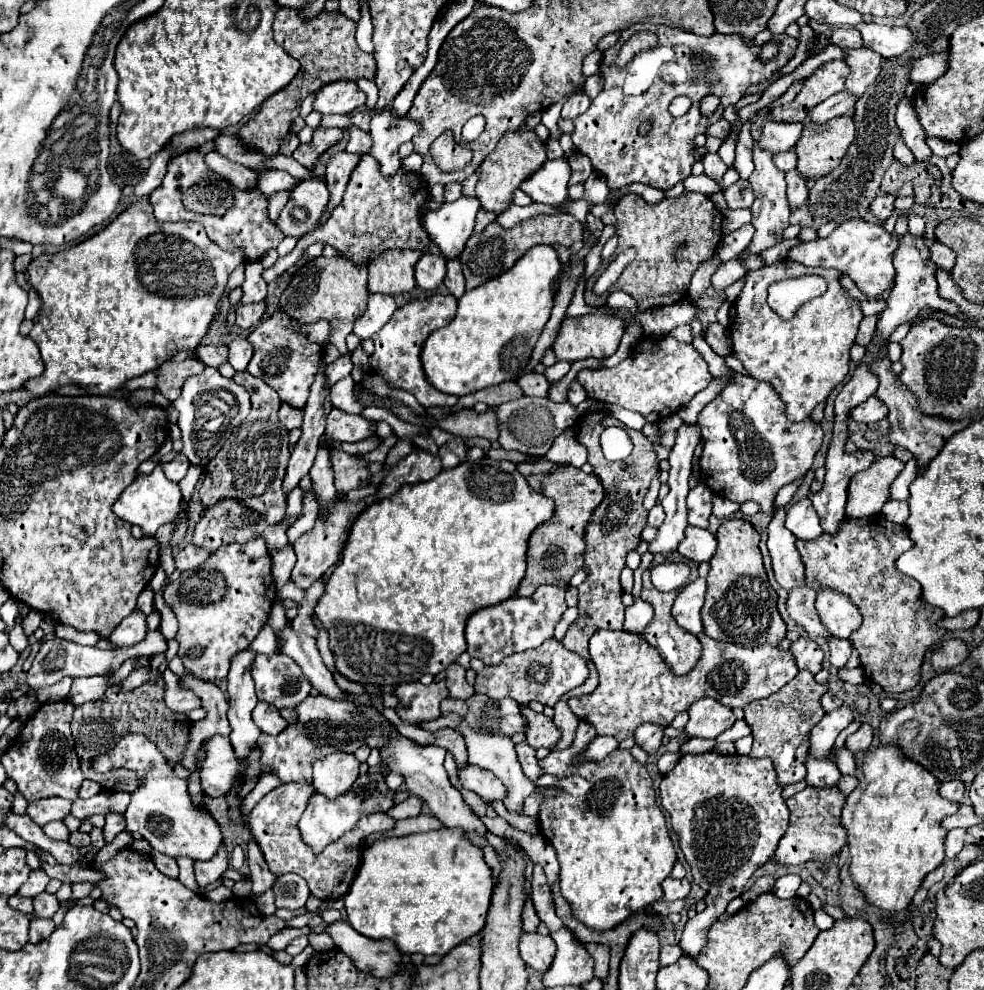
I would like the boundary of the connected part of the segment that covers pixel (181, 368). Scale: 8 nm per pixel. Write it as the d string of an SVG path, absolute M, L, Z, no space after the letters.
M185 359L185 361L165 361L161 367L155 369L157 373L157 389L165 395L165 399L169 403L173 403L183 387L183 381L189 375L201 373L203 371L203 363L197 359Z

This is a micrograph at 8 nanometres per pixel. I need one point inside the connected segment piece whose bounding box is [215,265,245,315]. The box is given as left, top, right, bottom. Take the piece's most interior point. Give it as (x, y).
(237, 277)

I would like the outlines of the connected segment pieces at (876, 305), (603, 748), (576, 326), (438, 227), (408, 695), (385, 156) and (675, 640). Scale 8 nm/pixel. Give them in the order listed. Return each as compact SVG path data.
M877 299L877 301L861 301L859 305L863 309L863 315L879 315L879 313L883 313L883 307L887 303L883 299Z
M597 737L597 739L593 739L591 741L591 745L589 745L589 749L585 751L585 759L605 759L611 751L615 751L617 749L617 741L613 739L613 737Z
M595 309L593 313L581 315L581 317L569 317L563 321L563 327L555 339L553 351L557 355L557 361L581 361L587 357L597 357L597 359L605 359L611 357L621 341L623 335L623 317L607 313L605 309Z
M459 197L457 201L443 203L439 209L421 217L423 229L427 229L427 235L439 245L439 251L447 261L461 255L467 237L473 233L479 207L481 205L475 197Z
M419 681L415 683L403 683L395 689L395 695L399 697L399 717L405 723L423 723L423 721L433 721L441 715L439 703L449 695L445 681L431 683L431 685L421 685Z
M379 111L371 119L371 139L373 149L369 155L375 157L379 163L379 171L383 177L395 177L397 169L401 167L401 157L397 155L397 149L401 143L407 143L413 139L413 135L419 131L419 127L409 119L399 119L391 111Z
M649 570L643 573L641 599L647 601L647 603L651 603L653 609L655 609L653 621L645 627L643 637L661 653L661 657L663 657L665 663L673 669L675 675L683 675L683 673L689 673L689 671L697 665L697 661L699 661L699 657L701 657L701 643L699 643L699 639L697 639L693 633L681 629L681 627L675 623L673 615L671 615L671 607L673 607L673 601L675 601L675 597L677 597L677 593L679 593L679 591L671 591L671 593L661 593L661 591L657 591L657 589L651 585Z

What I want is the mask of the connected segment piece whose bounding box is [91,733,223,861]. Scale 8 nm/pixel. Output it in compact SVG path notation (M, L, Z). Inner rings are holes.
M141 733L123 735L121 741L111 751L93 757L91 767L99 773L101 771L107 773L109 767L109 769L131 769L137 775L141 775L139 787L133 791L131 803L125 811L125 819L127 819L127 829L139 831L153 849L169 857L187 855L195 861L209 861L221 847L223 835L211 813L193 807L191 795L187 791L187 781L175 777L173 767L157 749L157 745L147 737L143 737Z

